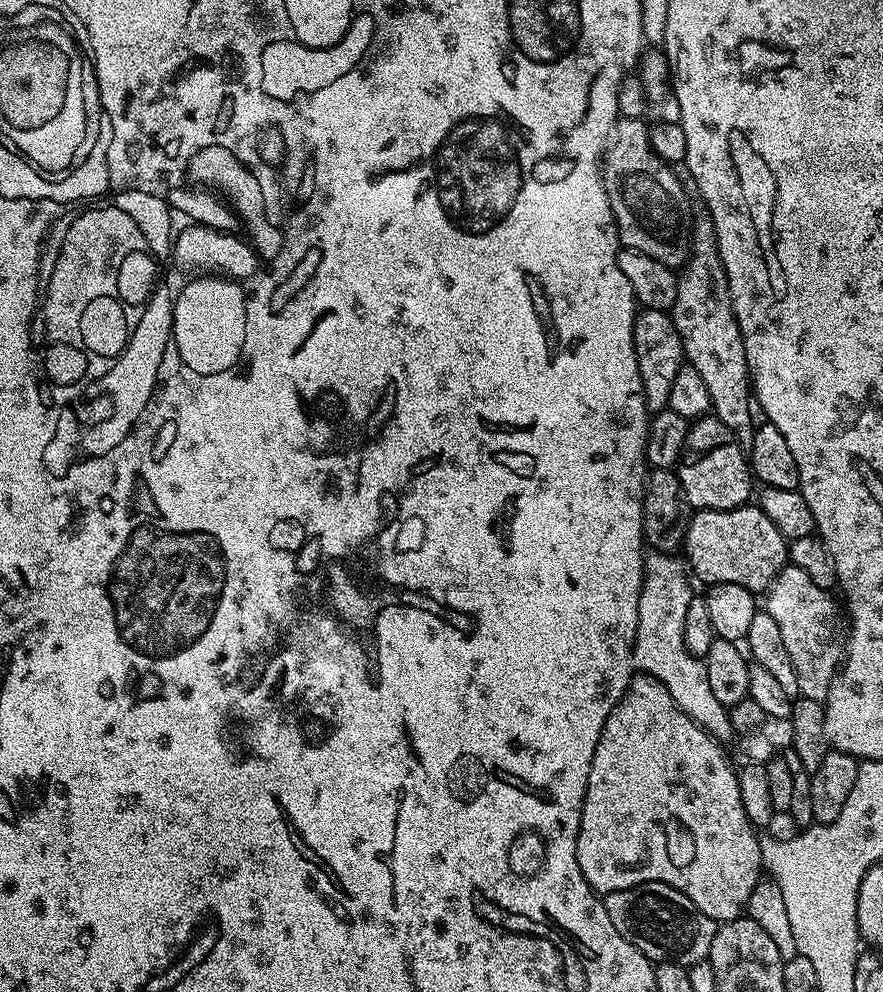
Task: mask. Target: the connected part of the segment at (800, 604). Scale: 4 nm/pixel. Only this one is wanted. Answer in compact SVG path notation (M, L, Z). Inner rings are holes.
M791 563L766 589L766 611L770 618L774 618L782 634L786 654L790 654L790 662L796 671L800 696L821 702L827 700L828 693L832 691L846 655L846 620L843 615L836 616L832 595L829 589L814 586L810 574Z

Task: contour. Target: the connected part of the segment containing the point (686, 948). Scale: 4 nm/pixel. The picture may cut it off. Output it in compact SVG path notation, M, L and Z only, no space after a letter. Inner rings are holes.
M646 882L630 886L626 890L614 890L603 897L606 914L614 922L614 930L630 942L647 960L656 964L674 962L675 964L697 964L707 960L708 951L714 942L718 924L686 898L674 886L662 882Z

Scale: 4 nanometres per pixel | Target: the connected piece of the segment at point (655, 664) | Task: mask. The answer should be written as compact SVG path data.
M655 550L645 555L644 585L638 598L638 630L632 647L632 666L637 673L653 676L662 682L662 686L670 690L670 698L674 698L674 702L698 727L705 728L715 740L727 742L734 736L729 709L714 698L703 659L690 654L682 638L686 606L690 606L694 589L688 585L690 576L685 565L676 559L675 555Z

